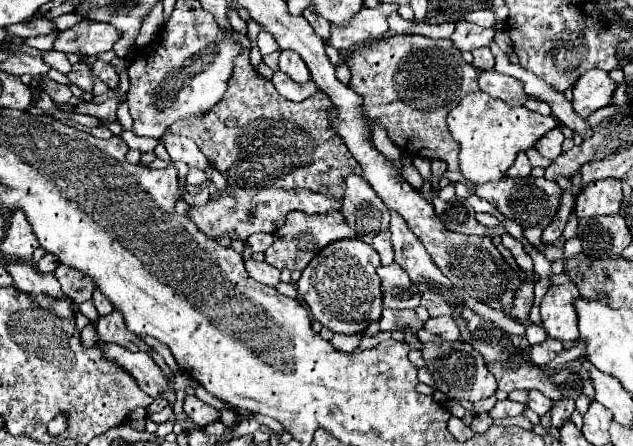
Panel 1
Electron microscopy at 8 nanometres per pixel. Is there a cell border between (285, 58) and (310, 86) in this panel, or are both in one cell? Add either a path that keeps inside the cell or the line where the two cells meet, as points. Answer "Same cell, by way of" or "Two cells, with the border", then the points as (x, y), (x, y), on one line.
Two cells, with the border (280, 70), (286, 73), (286, 75), (289, 75), (295, 82), (299, 82), (300, 84), (304, 84), (305, 82), (308, 82), (311, 79)

